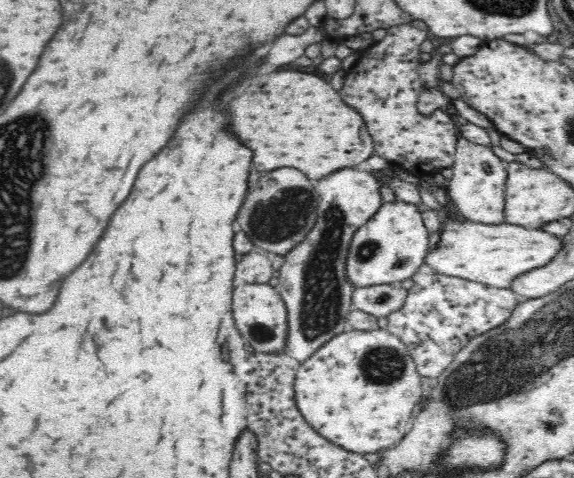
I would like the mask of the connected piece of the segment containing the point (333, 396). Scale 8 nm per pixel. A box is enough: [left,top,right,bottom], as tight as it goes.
[294,328,425,454]

